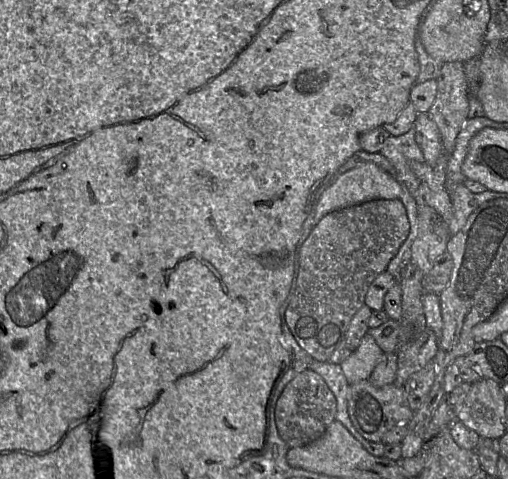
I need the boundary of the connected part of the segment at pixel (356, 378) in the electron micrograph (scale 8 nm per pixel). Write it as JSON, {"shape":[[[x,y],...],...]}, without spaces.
{"shape":[[[366,333],[358,348],[340,364],[348,384],[368,380],[382,355],[383,351],[373,337]]]}

